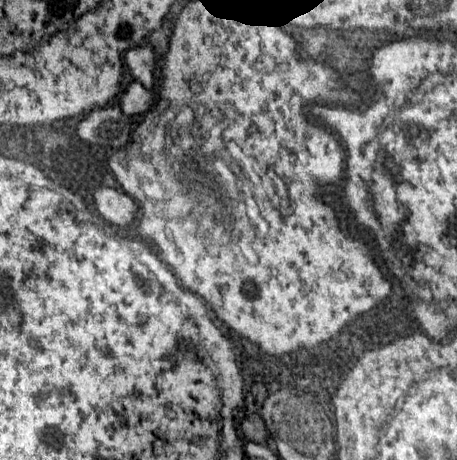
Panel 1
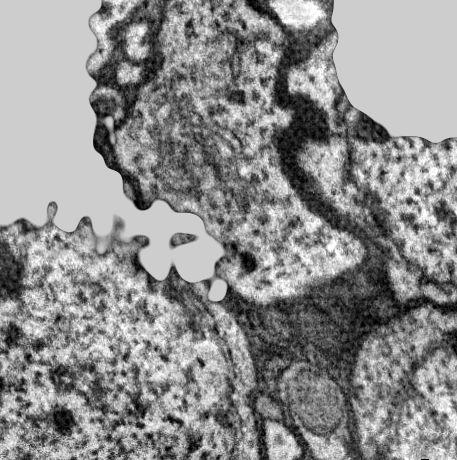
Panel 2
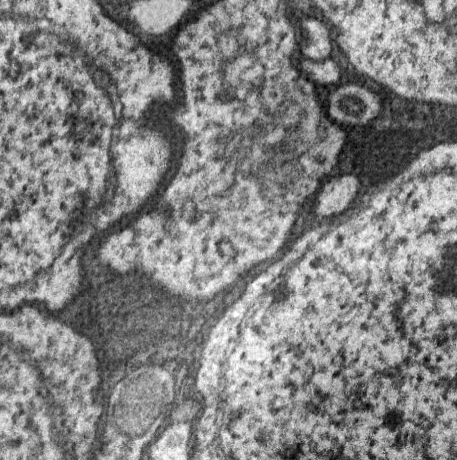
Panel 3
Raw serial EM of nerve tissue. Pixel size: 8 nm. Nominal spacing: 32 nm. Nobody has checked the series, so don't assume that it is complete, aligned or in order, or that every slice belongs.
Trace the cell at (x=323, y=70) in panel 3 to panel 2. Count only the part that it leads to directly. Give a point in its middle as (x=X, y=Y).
(x=127, y=74)

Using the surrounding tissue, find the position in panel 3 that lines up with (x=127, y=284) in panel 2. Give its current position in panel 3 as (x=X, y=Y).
(x=329, y=284)

